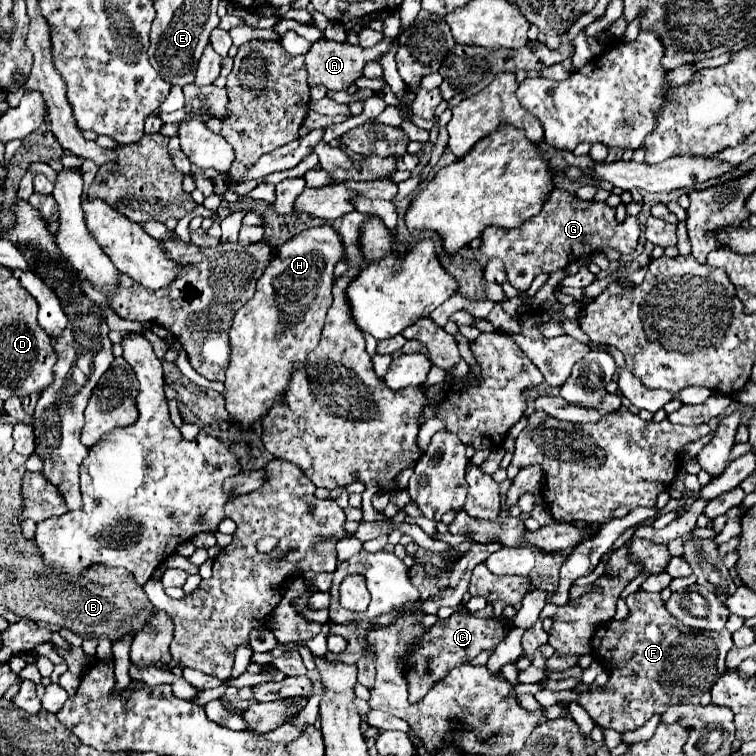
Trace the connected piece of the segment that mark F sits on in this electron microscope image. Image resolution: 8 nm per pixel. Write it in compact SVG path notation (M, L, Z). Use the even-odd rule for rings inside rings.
M635 592L627 596L629 604L629 616L623 620L607 620L595 628L595 634L591 638L593 654L599 652L601 664L617 664L609 672L609 684L598 689L582 692L579 704L589 712L589 716L603 728L611 728L617 732L629 732L639 726L643 726L653 714L663 714L673 704L697 704L699 698L713 688L717 678L725 672L725 656L733 646L731 634L727 630L715 632L715 630L701 630L701 628L689 628L681 624L677 618L673 618L665 606L659 594L653 592Z

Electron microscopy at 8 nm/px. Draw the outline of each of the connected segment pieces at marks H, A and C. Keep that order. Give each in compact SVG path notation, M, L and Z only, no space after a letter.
M315 226L299 232L297 236L287 240L271 258L263 276L257 280L255 296L235 314L233 326L229 330L231 362L225 378L225 408L241 432L249 432L251 426L257 420L265 418L273 404L277 404L285 396L293 372L305 364L307 354L319 344L325 314L333 304L333 270L341 260L345 260L345 246L335 228Z
M321 38L312 44L311 49L306 54L306 66L309 68L309 86L317 86L323 84L329 90L347 90L349 84L353 84L361 74L363 74L363 66L369 60L377 60L381 54L387 52L391 44L391 38L385 38L383 42L379 42L373 48L361 48L361 46L353 46L349 42L335 42L335 40L327 40Z
M461 612L451 614L445 620L439 620L429 628L429 636L425 636L425 644L421 644L421 652L417 652L417 660L413 660L413 670L409 672L409 700L415 704L425 698L431 690L433 682L445 678L455 666L471 662L479 652L487 648L495 648L507 636L509 624L495 618L473 618Z

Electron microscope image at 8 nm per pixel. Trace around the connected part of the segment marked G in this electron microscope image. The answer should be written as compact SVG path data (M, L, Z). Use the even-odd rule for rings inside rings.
M553 188L541 212L525 220L521 226L487 226L479 250L487 258L501 258L509 284L525 292L537 274L565 268L571 262L577 262L583 254L593 254L605 246L615 248L621 254L631 254L637 246L639 232L639 220L635 216L627 216L623 224L617 224L615 208L609 208L605 202L585 202L567 190Z

